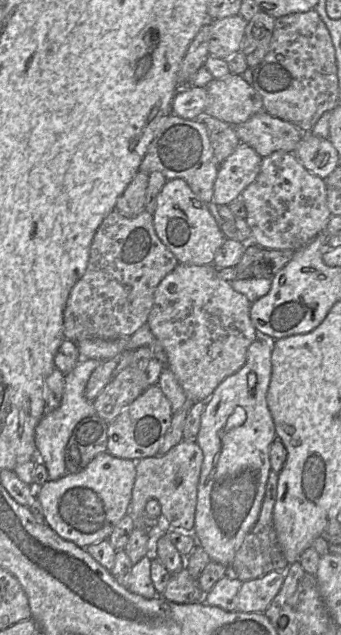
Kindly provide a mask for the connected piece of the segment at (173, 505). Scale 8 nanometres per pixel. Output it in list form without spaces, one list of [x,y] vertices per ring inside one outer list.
[[[181,441],[163,455],[133,460],[136,461],[136,477],[128,515],[131,516],[135,527],[139,527],[141,517],[146,514],[147,502],[156,499],[161,506],[164,524],[192,533],[203,458],[203,452],[196,442]]]

